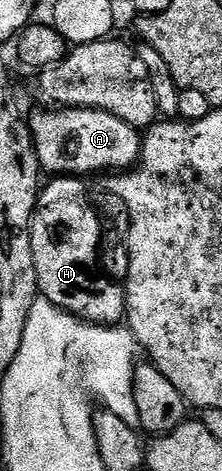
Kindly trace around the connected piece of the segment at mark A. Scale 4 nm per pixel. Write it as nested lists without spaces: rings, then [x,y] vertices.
[[[65,107],[63,109],[40,109],[36,116],[31,116],[30,126],[32,128],[32,145],[36,149],[36,156],[40,162],[41,168],[45,172],[53,171],[51,174],[56,177],[92,177],[97,173],[123,173],[139,164],[140,149],[142,146],[142,135],[135,127],[131,127],[126,121],[114,117],[105,111],[90,109],[89,107]]]

